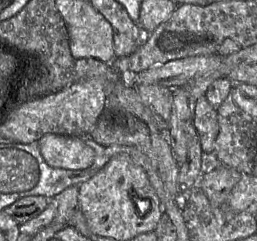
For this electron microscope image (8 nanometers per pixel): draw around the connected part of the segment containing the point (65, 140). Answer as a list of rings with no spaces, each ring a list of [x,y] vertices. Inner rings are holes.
[[[46,134],[38,143],[44,160],[51,167],[81,170],[91,166],[96,158],[94,149],[80,136]]]

